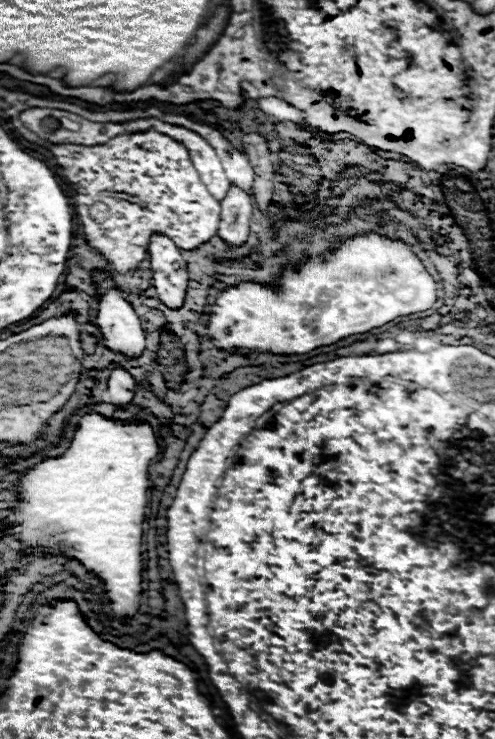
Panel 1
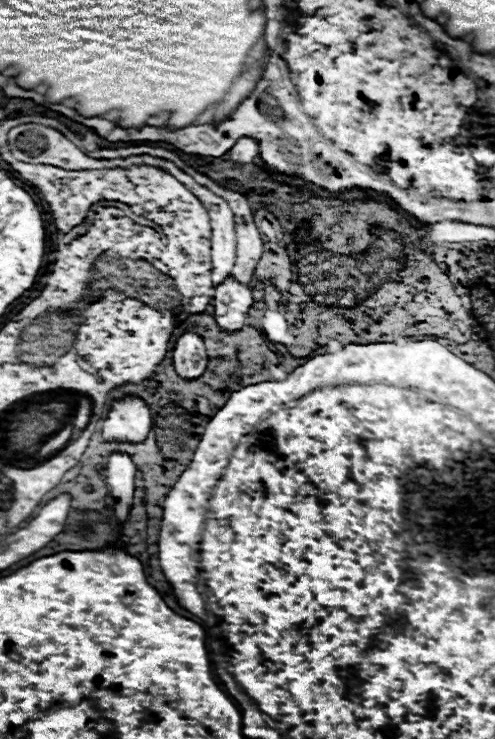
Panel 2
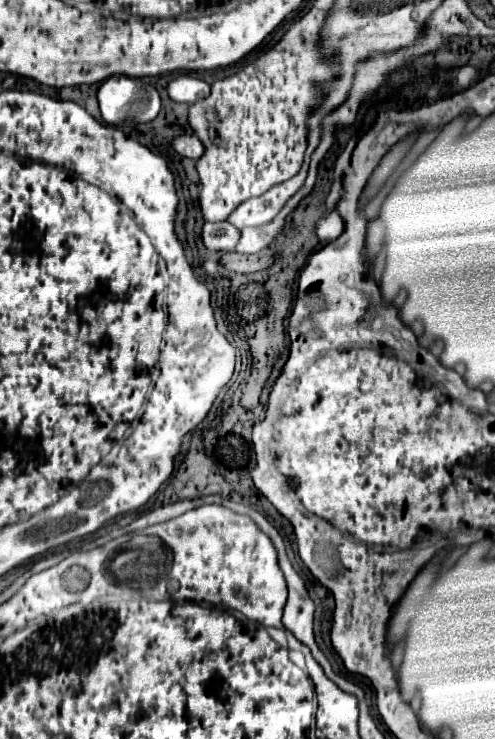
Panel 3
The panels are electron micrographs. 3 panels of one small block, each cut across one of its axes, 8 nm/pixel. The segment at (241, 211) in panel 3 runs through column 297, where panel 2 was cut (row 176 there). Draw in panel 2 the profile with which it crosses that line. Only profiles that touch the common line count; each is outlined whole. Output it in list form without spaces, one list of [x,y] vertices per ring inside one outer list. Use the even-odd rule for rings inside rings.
[[[150,156],[152,160],[150,160],[150,164],[152,166],[158,166],[158,168],[164,168],[166,172],[170,172],[172,176],[176,176],[198,200],[202,200],[202,204],[204,204],[204,208],[208,210],[208,214],[210,214],[210,224],[212,224],[212,282],[214,282],[214,288],[216,288],[216,284],[220,284],[220,280],[224,280],[224,276],[228,276],[230,272],[232,272],[232,266],[234,266],[234,260],[236,260],[236,236],[234,236],[234,214],[232,214],[232,210],[230,210],[230,206],[228,206],[228,202],[222,198],[222,196],[218,196],[218,194],[214,194],[212,190],[208,190],[206,186],[202,186],[202,184],[198,184],[190,174],[186,174],[186,172],[182,172],[174,162],[170,162],[170,160],[164,160],[164,158],[154,158],[154,156]]]

